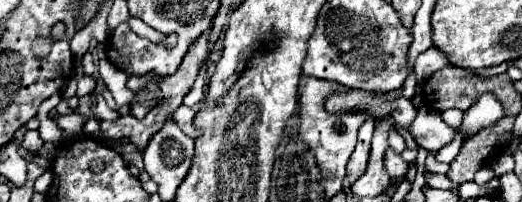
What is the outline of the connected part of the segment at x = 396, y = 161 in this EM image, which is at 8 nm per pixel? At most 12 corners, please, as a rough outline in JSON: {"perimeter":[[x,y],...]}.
{"perimeter":[[387,149],[385,167],[391,179],[407,173],[407,163],[399,153]]}

